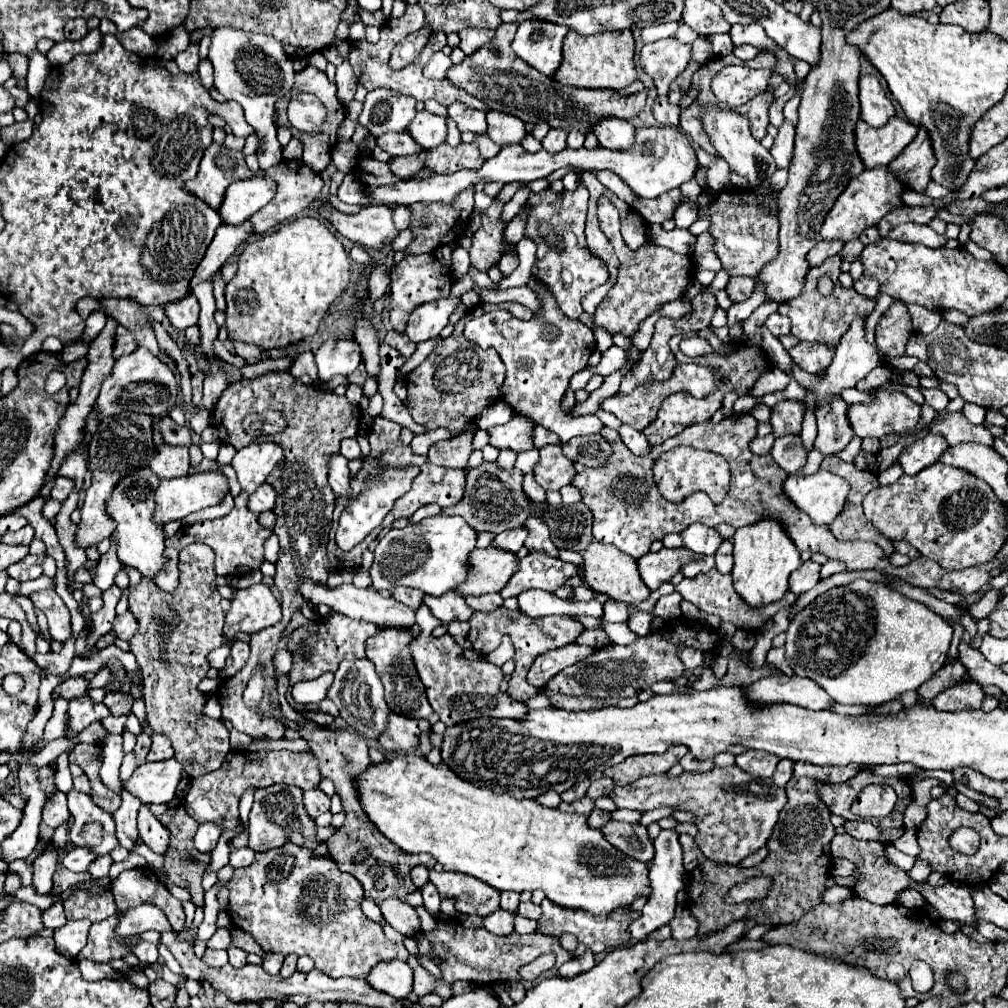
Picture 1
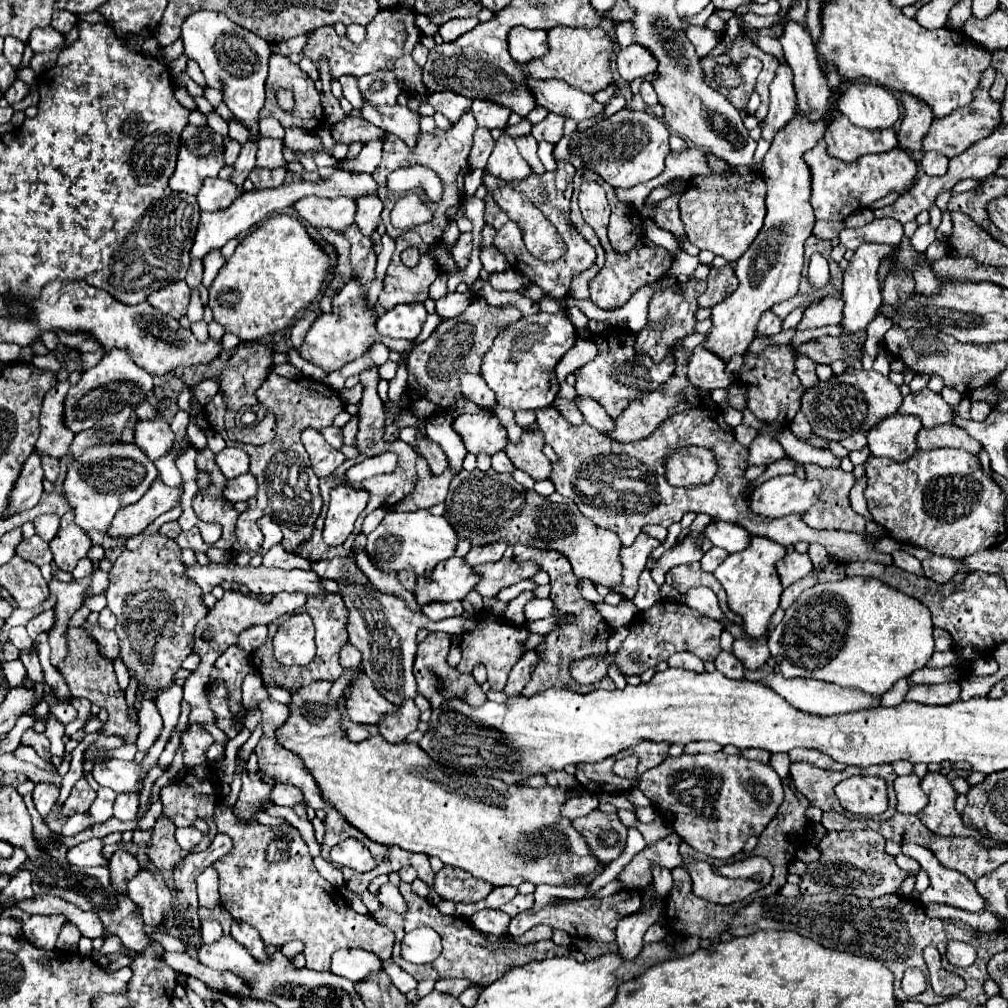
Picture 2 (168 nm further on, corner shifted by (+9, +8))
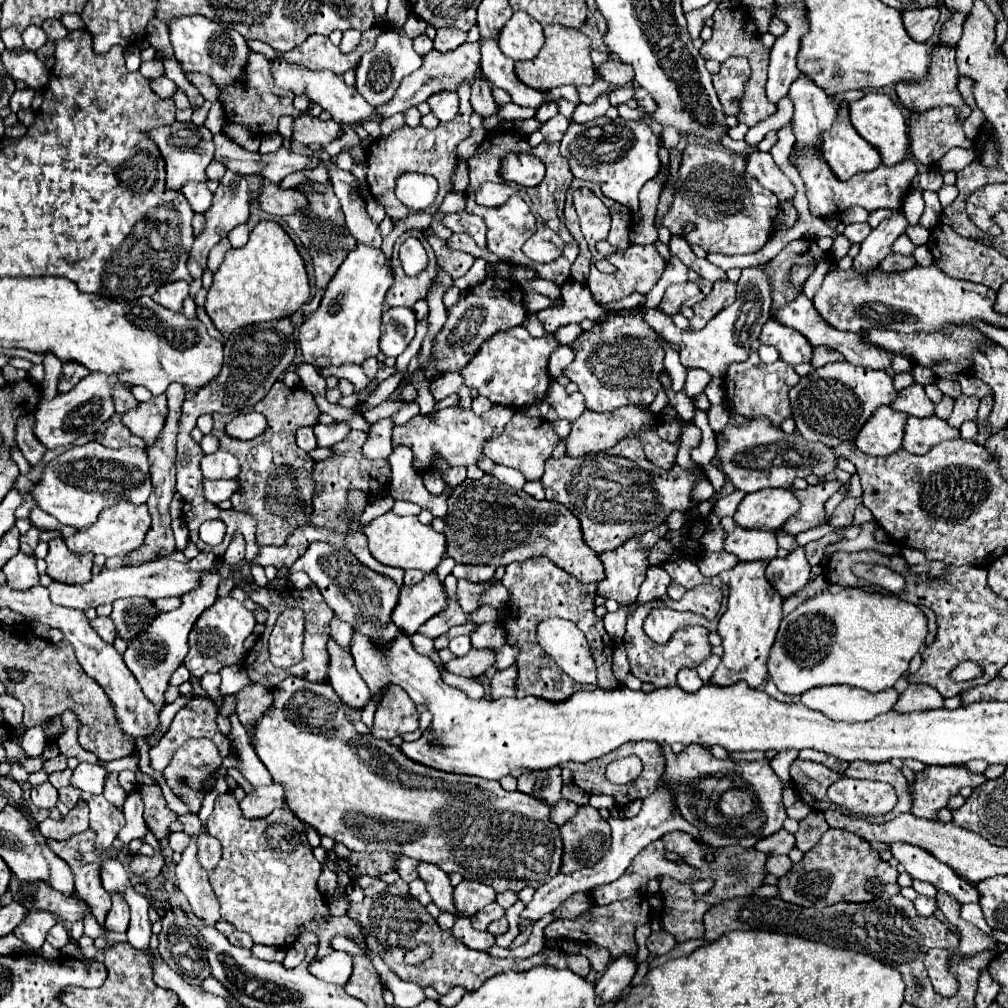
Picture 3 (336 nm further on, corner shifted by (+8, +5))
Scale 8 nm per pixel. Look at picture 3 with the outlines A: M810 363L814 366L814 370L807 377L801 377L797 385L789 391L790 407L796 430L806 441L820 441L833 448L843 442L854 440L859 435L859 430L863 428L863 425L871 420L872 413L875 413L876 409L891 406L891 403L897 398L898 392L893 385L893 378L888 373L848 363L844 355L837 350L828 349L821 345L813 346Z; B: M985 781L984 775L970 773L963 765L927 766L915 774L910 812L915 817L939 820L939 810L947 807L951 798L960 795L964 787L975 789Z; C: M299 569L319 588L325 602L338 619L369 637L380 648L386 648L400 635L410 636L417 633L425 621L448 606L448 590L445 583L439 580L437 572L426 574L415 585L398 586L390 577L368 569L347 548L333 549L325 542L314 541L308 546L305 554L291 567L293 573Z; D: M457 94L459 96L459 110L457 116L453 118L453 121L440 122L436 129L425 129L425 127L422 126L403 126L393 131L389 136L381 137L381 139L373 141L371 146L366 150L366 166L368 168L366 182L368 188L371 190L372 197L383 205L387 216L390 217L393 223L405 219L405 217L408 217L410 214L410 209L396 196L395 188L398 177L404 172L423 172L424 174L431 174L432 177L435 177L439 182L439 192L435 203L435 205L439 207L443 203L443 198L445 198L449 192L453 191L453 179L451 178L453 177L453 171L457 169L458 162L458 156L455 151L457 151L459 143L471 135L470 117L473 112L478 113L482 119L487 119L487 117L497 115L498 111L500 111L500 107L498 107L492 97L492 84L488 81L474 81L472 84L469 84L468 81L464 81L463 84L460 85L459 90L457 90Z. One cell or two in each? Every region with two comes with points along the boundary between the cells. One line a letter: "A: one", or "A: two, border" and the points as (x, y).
A: two, border (845, 360), (829, 362), (814, 368)
B: one
C: two, border (400, 586), (398, 601), (390, 618), (404, 634)
D: two, border (470, 84), (469, 104), (473, 111)

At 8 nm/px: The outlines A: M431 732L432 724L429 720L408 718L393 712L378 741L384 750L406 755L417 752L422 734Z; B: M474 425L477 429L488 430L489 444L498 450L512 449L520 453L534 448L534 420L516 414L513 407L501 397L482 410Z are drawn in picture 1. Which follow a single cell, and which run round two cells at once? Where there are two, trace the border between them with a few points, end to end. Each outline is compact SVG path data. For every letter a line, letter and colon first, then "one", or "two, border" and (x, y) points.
A: one
B: two, border (515, 415), (505, 423), (495, 424), (487, 429)

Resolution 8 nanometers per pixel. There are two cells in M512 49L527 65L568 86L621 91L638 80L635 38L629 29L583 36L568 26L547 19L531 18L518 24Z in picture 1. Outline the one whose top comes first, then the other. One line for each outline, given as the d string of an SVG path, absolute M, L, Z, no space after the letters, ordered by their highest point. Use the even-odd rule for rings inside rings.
M547 19L523 20L513 39L513 52L545 76L553 76L562 65L562 47L569 29Z
M569 29L562 47L563 62L558 73L552 76L561 84L589 89L611 89L621 91L637 79L635 66L635 38L633 32L611 30L583 36Z

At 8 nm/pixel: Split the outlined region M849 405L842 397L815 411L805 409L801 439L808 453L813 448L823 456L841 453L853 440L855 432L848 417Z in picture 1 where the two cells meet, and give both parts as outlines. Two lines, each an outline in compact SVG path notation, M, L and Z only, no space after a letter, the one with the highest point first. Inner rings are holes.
M842 397L815 410L818 433L813 448L819 450L823 456L838 455L853 440L855 432L849 422L848 411L849 405Z
M805 409L803 414L804 419L801 423L801 439L803 440L803 445L805 446L805 450L808 453L813 449L813 444L815 443L815 438L817 438L818 426L816 423L815 411Z

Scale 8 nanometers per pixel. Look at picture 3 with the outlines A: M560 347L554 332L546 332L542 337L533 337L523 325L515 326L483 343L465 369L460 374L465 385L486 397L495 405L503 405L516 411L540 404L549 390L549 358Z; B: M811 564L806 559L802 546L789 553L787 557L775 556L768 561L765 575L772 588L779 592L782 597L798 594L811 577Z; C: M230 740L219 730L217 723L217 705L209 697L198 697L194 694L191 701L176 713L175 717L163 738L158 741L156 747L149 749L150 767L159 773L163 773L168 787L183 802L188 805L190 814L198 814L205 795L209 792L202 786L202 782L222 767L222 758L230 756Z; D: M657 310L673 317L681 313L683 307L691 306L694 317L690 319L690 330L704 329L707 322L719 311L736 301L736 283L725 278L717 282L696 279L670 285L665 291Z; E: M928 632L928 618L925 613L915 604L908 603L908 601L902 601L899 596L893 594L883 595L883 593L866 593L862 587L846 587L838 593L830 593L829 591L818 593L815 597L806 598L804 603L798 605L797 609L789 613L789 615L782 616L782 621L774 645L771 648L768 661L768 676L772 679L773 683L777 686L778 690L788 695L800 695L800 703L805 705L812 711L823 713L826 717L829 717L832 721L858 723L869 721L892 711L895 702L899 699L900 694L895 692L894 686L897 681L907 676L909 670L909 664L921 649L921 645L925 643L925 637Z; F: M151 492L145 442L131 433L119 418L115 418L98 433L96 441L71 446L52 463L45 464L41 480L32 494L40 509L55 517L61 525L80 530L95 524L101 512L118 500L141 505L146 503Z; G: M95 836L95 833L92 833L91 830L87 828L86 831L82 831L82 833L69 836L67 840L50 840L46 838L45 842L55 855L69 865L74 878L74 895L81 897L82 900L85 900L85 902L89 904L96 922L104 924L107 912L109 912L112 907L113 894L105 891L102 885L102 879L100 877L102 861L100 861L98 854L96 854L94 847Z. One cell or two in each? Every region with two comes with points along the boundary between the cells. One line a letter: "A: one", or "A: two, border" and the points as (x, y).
A: one
B: one
C: two, border (222, 757), (208, 738), (189, 738), (172, 755), (163, 772)
D: two, border (714, 282), (709, 292), (691, 306)
E: two, border (893, 688), (870, 692), (849, 684), (825, 684), (810, 688), (800, 695)
F: two, border (96, 441), (110, 446), (138, 445), (145, 448)
G: one

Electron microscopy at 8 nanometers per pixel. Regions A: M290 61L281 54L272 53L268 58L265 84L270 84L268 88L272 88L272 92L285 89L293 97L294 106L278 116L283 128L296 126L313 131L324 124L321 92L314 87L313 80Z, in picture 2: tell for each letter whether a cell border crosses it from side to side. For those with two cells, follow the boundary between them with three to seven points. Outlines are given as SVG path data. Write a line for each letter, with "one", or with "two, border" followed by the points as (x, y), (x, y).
A: one

